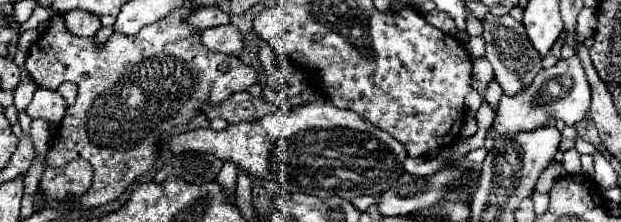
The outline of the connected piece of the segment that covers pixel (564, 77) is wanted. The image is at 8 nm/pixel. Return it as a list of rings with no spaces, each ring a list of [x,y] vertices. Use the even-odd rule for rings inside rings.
[[[572,55],[570,59],[562,59],[558,65],[550,69],[542,69],[538,77],[534,79],[534,85],[526,87],[524,93],[518,97],[502,97],[500,99],[500,111],[494,117],[492,123],[492,135],[486,139],[486,149],[494,147],[494,139],[504,133],[518,133],[518,131],[534,131],[538,127],[548,125],[548,119],[562,119],[568,127],[574,127],[580,123],[590,109],[590,85],[584,75],[582,61],[578,55]]]

